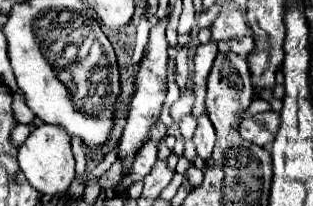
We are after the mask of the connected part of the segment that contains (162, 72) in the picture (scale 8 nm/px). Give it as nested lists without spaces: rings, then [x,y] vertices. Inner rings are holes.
[[[168,19],[158,21],[158,25],[152,27],[148,49],[146,49],[144,59],[140,63],[140,73],[138,73],[138,79],[136,79],[136,95],[130,103],[128,121],[126,121],[122,139],[120,139],[120,155],[118,157],[124,161],[124,173],[128,171],[130,163],[134,159],[134,153],[146,143],[150,127],[158,121],[160,109],[162,109],[162,103],[164,103],[164,97],[166,97],[166,65],[168,65],[168,53],[166,53],[168,41],[166,41],[166,35],[164,35],[166,25],[168,25]]]

